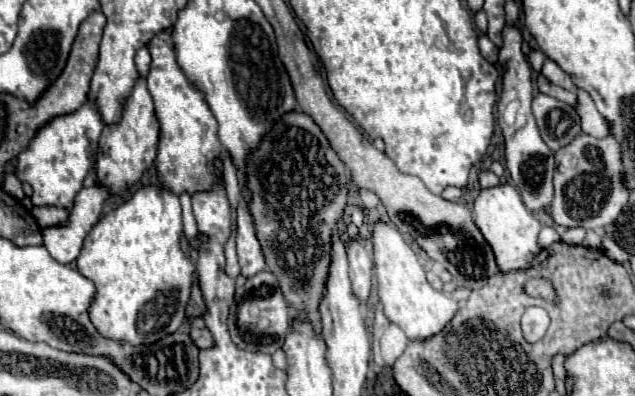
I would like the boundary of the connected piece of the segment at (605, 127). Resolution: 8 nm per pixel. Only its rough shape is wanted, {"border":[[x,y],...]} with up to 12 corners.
{"border":[[577,90],[575,106],[585,134],[605,138],[611,124],[599,114],[591,96]]}

